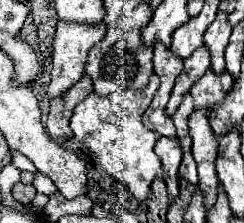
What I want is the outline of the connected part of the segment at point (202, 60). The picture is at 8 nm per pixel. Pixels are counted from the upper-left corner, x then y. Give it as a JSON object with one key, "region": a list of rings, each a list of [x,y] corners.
{"region":[[[201,46],[183,64],[185,64],[183,66],[183,72],[177,76],[175,88],[173,88],[171,98],[169,98],[169,104],[167,104],[167,114],[169,116],[175,114],[175,110],[179,108],[179,102],[191,90],[191,86],[199,80],[199,76],[203,76],[209,70],[209,50],[205,46]]]}

